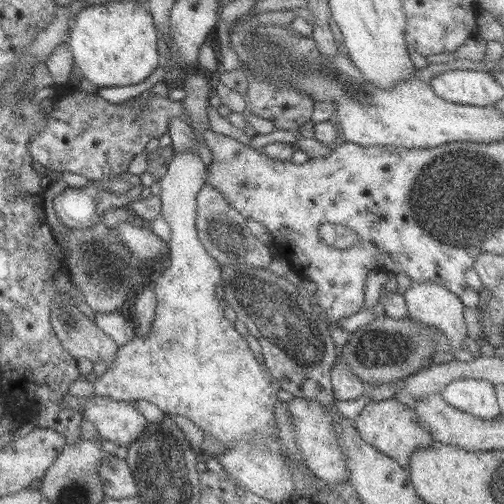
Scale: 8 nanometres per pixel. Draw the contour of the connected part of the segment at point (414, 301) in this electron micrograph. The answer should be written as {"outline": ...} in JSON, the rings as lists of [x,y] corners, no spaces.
{"outline":[[[414,283],[403,297],[411,318],[438,328],[447,336],[453,351],[463,356],[462,343],[468,336],[463,315],[466,306],[456,294],[439,284]]]}

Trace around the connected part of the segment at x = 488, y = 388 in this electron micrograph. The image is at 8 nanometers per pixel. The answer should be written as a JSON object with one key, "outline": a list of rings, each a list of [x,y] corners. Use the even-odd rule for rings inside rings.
{"outline":[[[461,378],[448,383],[440,394],[450,406],[476,418],[491,419],[501,413],[495,384],[487,380]]]}

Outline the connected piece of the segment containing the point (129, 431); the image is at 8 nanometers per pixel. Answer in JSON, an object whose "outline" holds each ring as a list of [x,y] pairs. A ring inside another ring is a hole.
{"outline":[[[95,394],[81,401],[81,414],[96,427],[99,436],[116,446],[132,444],[149,423],[133,403],[115,401]]]}

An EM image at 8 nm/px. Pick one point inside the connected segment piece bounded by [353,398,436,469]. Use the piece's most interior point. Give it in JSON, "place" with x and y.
{"place":[393,428]}

